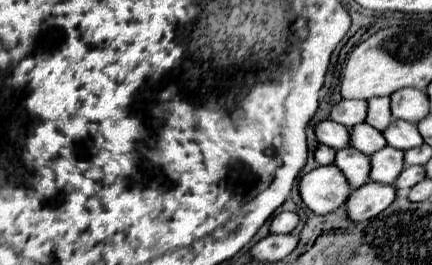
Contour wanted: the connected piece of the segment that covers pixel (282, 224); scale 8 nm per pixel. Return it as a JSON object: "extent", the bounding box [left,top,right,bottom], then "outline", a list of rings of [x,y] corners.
{"extent":[270,212,298,234],"outline":[[[280,212],[272,224],[270,224],[270,234],[290,234],[298,224],[298,216],[294,212]]]}

